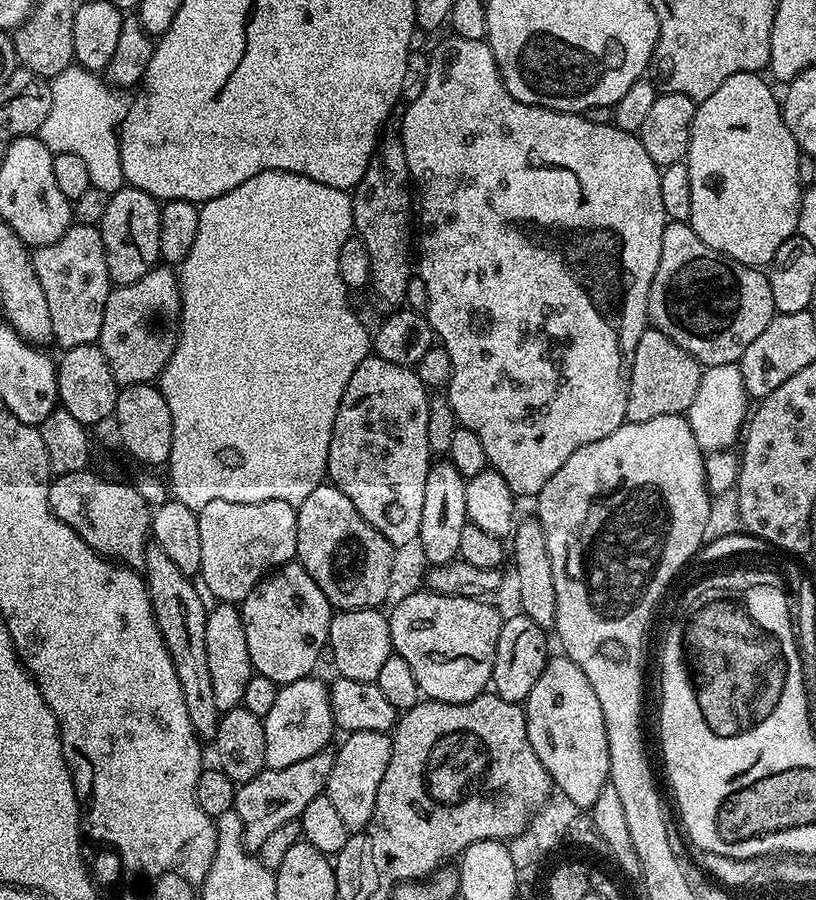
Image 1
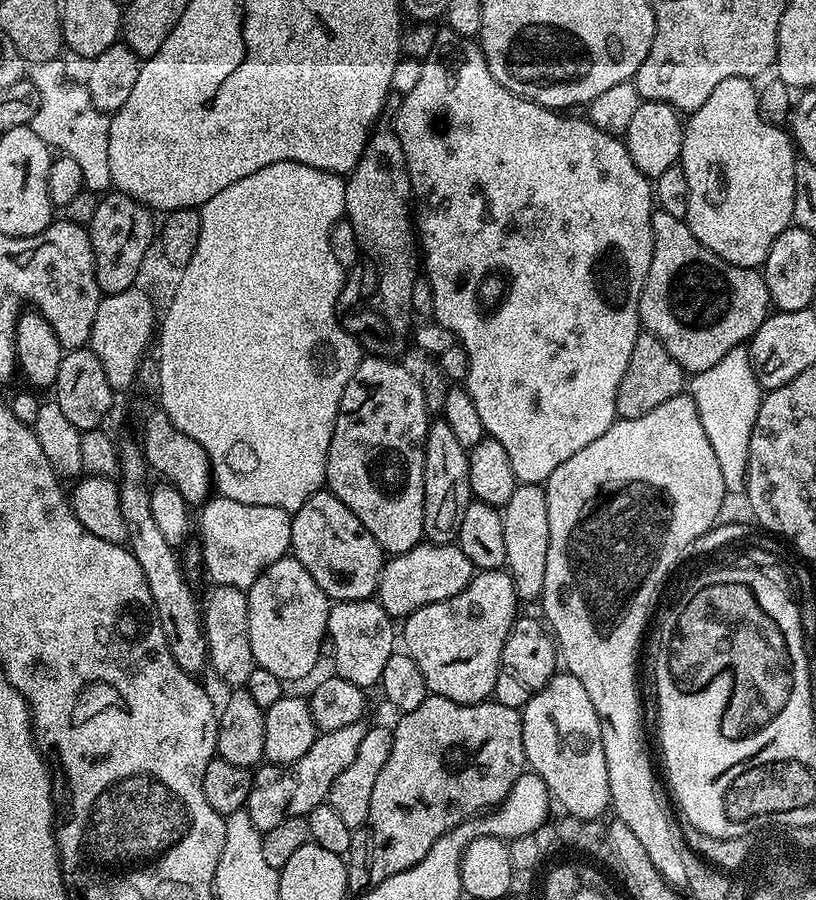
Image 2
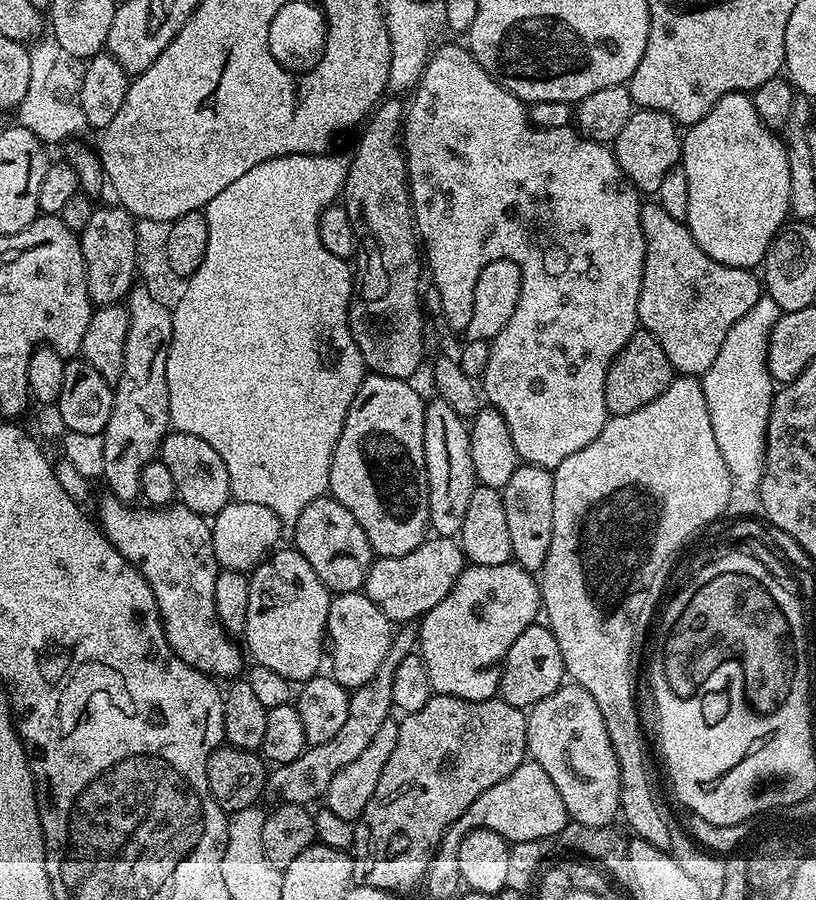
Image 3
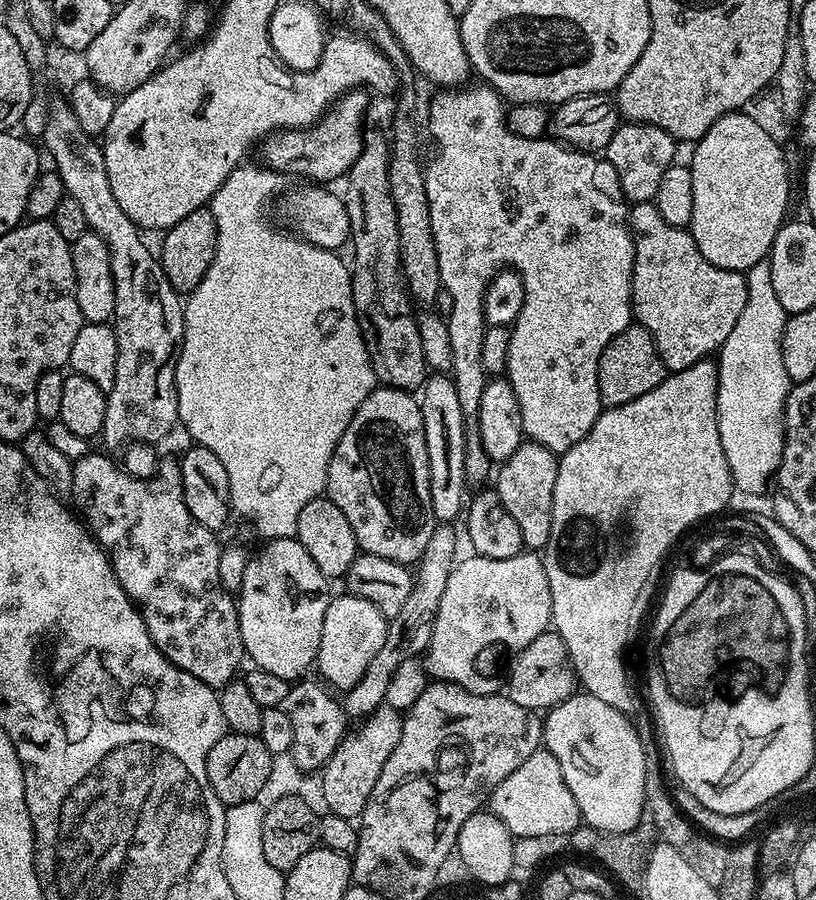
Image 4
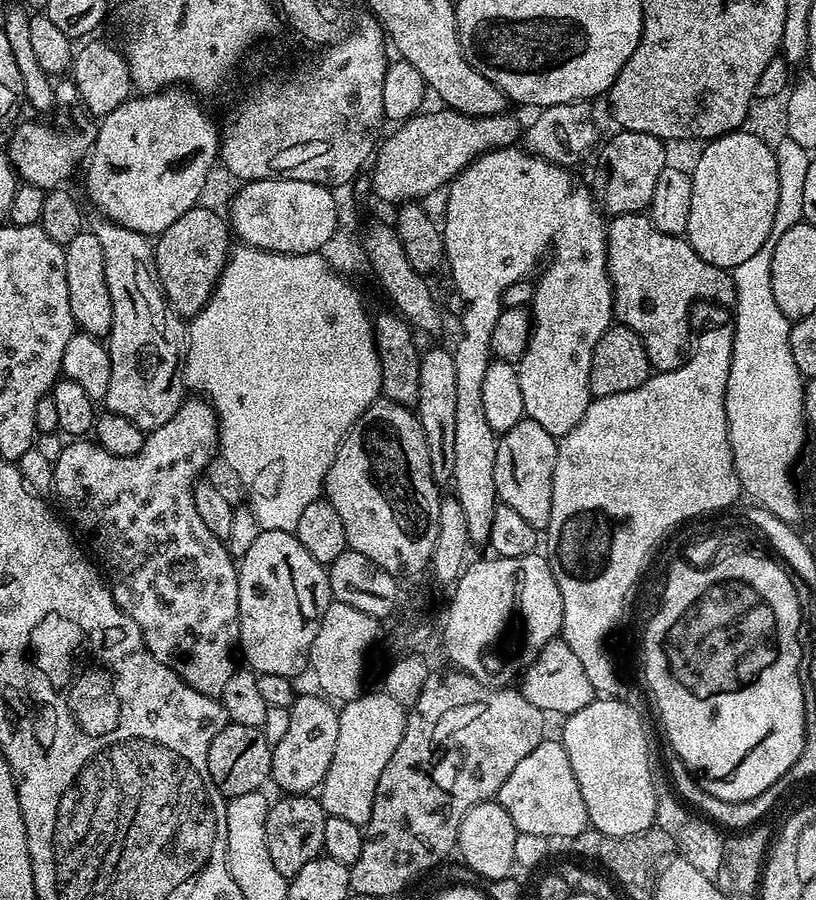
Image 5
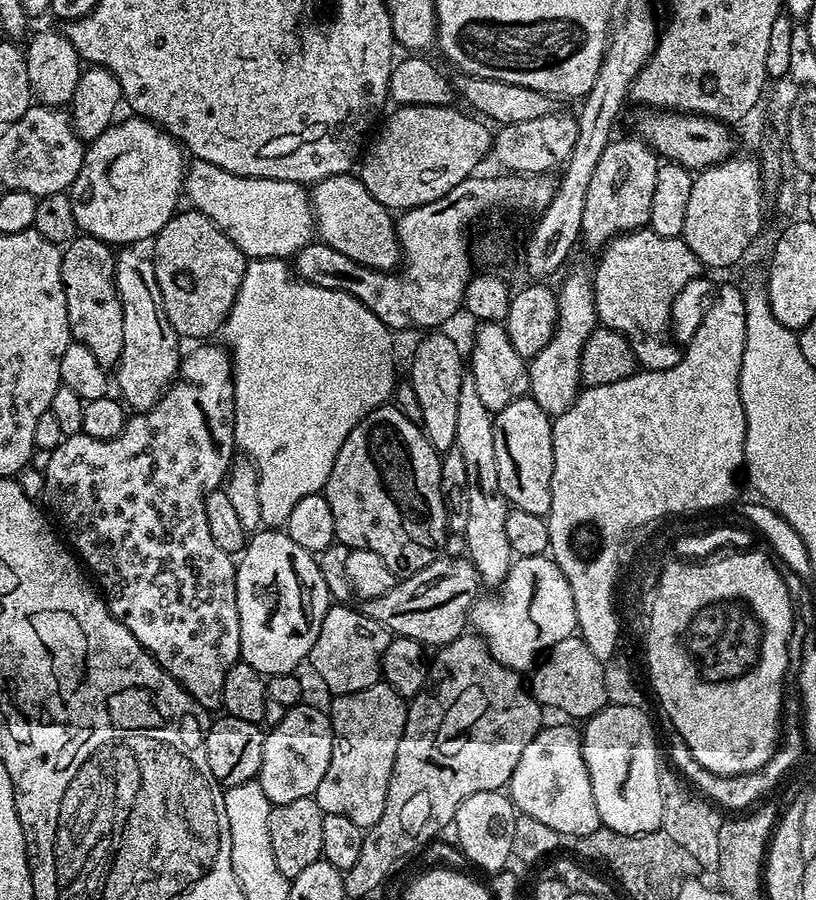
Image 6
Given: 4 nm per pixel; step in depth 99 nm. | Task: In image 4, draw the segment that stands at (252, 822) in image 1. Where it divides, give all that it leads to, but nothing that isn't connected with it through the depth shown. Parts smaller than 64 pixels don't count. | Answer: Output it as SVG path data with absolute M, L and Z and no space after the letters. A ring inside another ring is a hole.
M448 522L437 523L434 534L430 534L430 542L426 542L426 550L422 550L418 563L414 568L414 579L410 598L402 605L402 610L394 614L388 621L386 642L382 642L382 650L374 654L370 666L366 666L366 674L358 678L358 682L343 693L344 711L356 722L363 721L365 716L374 714L384 704L386 689L390 687L390 678L406 658L423 657L428 650L430 634L434 630L434 618L438 614L438 602L442 602L442 594L446 591L446 578L450 578L456 556L456 532Z

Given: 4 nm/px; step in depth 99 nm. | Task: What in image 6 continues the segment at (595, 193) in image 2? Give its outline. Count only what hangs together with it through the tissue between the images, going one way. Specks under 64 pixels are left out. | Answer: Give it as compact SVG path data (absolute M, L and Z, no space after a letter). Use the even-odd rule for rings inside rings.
M582 274L570 275L563 282L561 288L558 288L557 300L559 302L559 318L556 323L555 334L547 346L539 351L538 355L531 357L528 368L529 395L551 416L564 413L576 399L580 390L582 346L586 342L586 338L590 338L590 334L598 327L596 307L593 302L592 285L586 274L585 276Z

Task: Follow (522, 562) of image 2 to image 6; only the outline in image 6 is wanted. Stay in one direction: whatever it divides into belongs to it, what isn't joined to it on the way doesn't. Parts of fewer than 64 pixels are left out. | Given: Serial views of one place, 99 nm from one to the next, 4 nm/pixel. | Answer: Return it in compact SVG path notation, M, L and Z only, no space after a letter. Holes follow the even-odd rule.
M530 395L510 402L493 415L494 459L498 462L498 486L511 507L547 517L554 474L553 417Z

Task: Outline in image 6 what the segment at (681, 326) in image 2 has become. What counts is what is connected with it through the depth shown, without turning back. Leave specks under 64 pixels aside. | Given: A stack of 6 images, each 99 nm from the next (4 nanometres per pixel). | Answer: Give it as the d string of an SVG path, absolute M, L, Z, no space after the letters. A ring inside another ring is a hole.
M647 227L616 236L604 245L599 256L596 273L590 276L597 321L630 342L641 369L657 372L678 366L682 348L672 341L668 327L676 299L702 271L694 250L681 237L663 236Z

